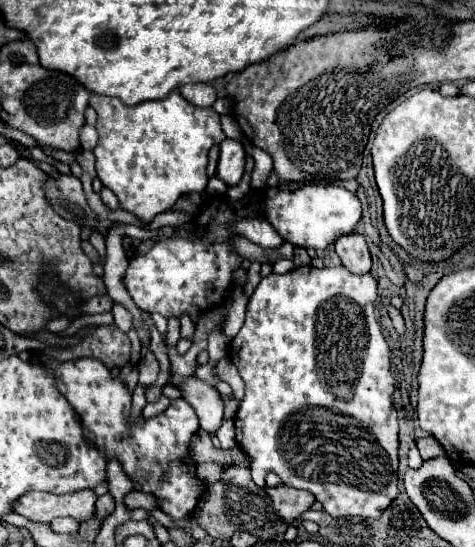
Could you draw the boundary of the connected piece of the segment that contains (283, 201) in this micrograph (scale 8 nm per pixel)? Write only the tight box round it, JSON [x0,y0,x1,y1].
[260,184,362,250]

